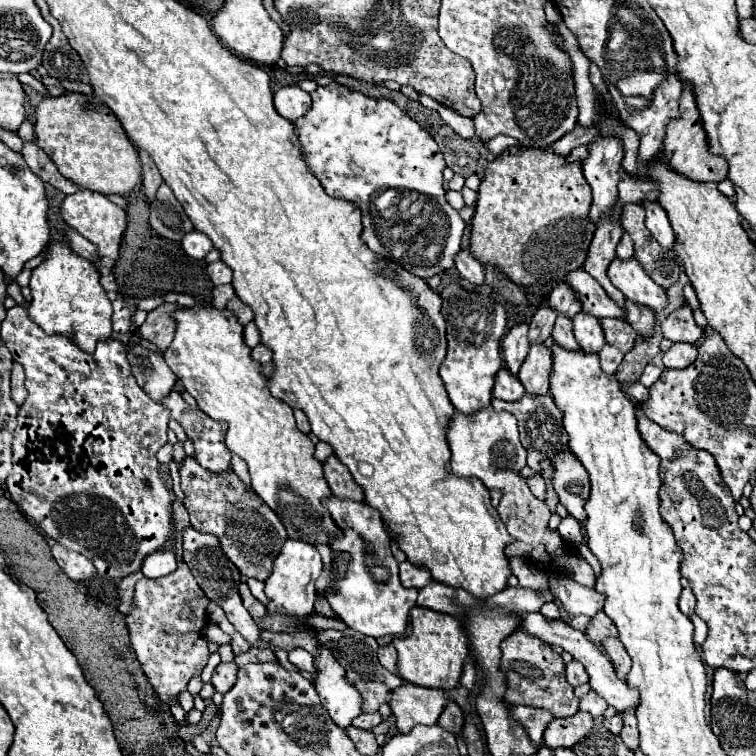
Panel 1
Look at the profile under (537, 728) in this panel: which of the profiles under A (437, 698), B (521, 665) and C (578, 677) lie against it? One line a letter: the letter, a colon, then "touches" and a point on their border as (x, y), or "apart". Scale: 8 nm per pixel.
A: apart
B: touches (534, 707)
C: apart

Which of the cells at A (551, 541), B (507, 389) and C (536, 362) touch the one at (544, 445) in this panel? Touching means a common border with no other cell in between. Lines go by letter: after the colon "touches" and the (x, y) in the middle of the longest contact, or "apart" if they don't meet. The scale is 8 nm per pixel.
A: touches (517, 430)
B: touches (509, 401)
C: touches (536, 394)

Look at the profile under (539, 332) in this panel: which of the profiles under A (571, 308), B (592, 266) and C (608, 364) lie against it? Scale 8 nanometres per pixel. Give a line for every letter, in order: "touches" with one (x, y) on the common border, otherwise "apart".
A: touches (550, 307)
B: apart
C: apart

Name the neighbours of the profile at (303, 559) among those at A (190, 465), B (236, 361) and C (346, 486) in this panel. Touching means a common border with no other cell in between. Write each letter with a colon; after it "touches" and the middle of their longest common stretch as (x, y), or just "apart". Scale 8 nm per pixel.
A: touches (274, 559)
B: touches (301, 541)
C: apart

